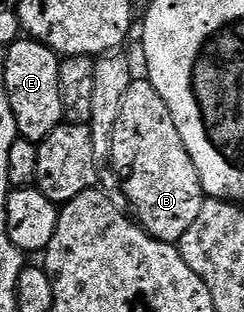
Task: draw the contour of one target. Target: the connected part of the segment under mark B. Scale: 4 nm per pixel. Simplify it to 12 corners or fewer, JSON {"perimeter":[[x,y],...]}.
{"perimeter":[[127,87],[111,168],[137,224],[180,243],[207,198],[167,103]]}

